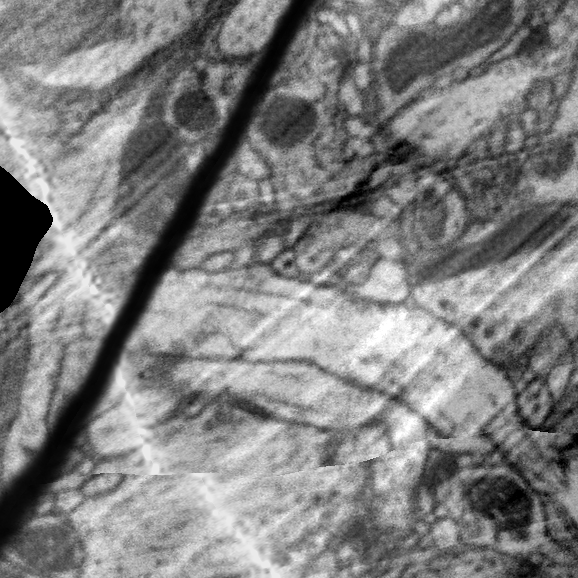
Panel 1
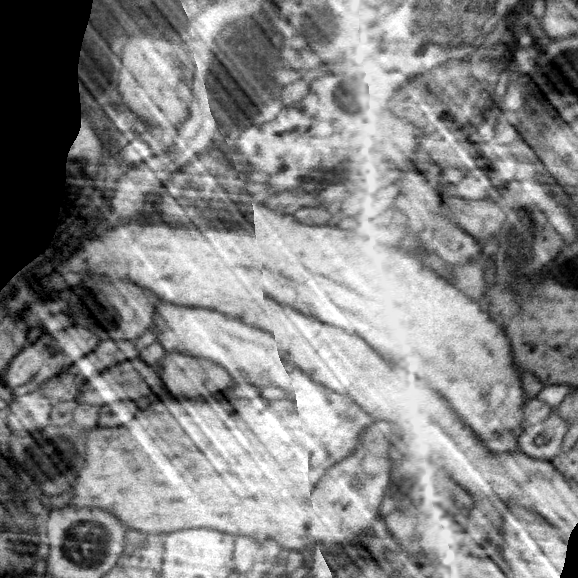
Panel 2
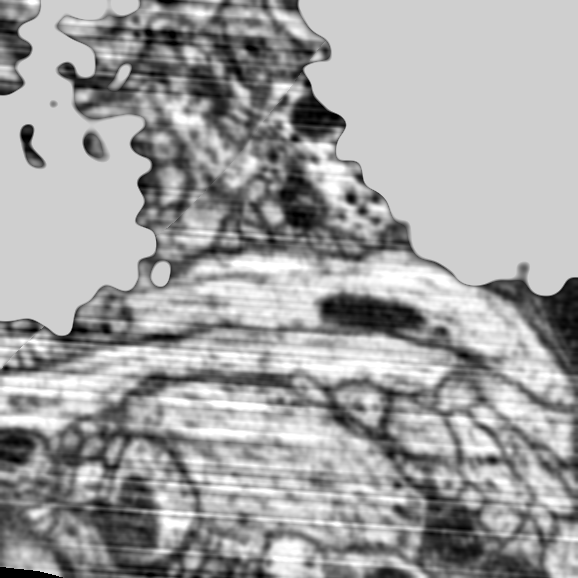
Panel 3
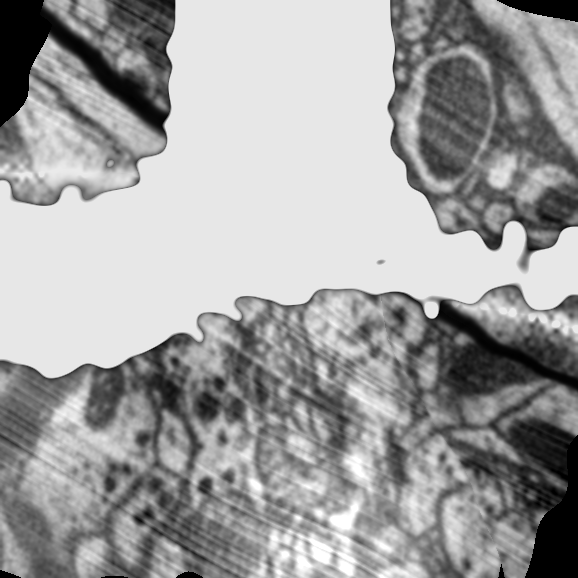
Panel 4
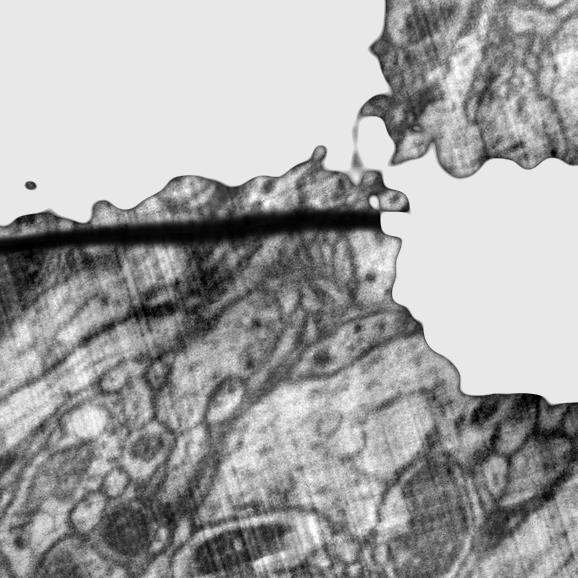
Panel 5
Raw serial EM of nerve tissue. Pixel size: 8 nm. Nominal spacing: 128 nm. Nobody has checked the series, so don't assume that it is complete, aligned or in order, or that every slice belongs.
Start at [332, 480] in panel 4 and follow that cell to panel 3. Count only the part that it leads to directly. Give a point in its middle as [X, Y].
[256, 47]

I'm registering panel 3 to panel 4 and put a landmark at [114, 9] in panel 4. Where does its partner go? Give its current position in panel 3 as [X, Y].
[467, 531]

